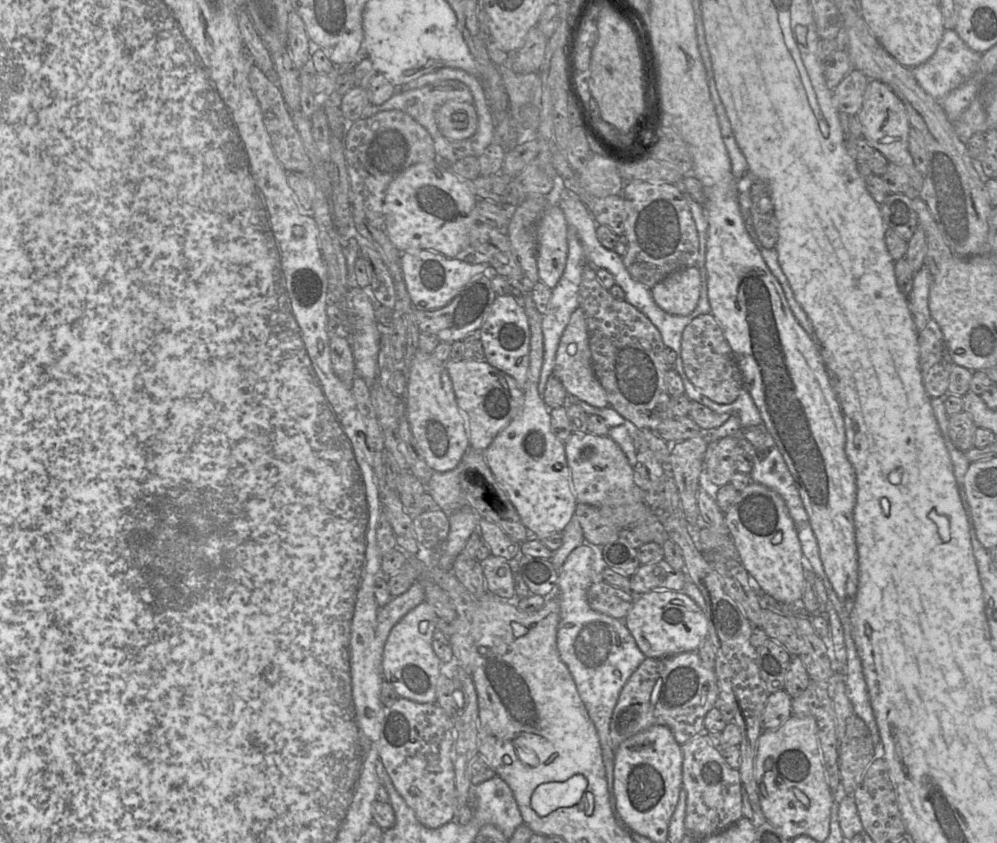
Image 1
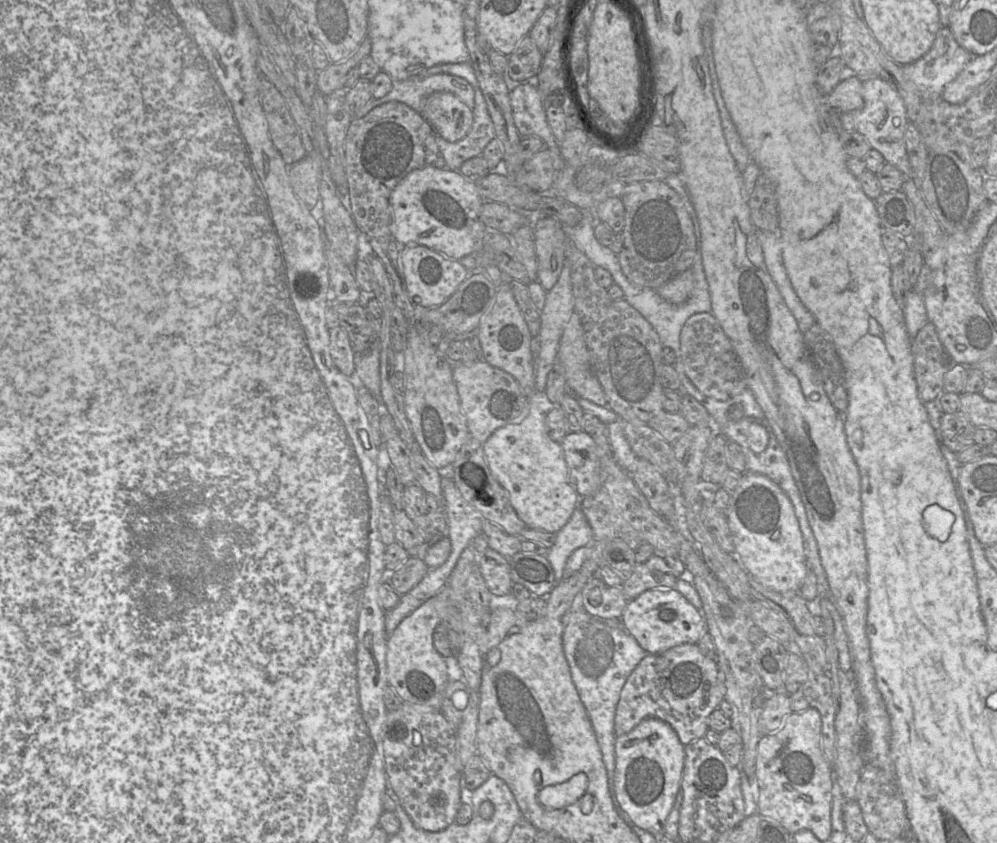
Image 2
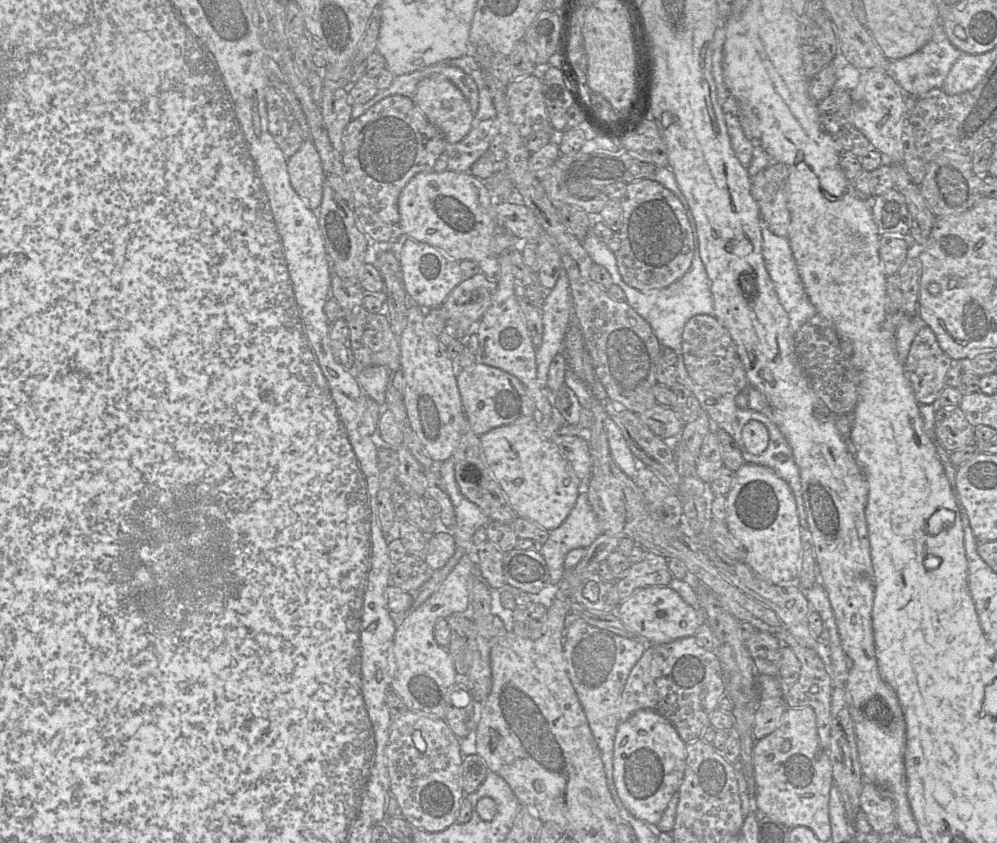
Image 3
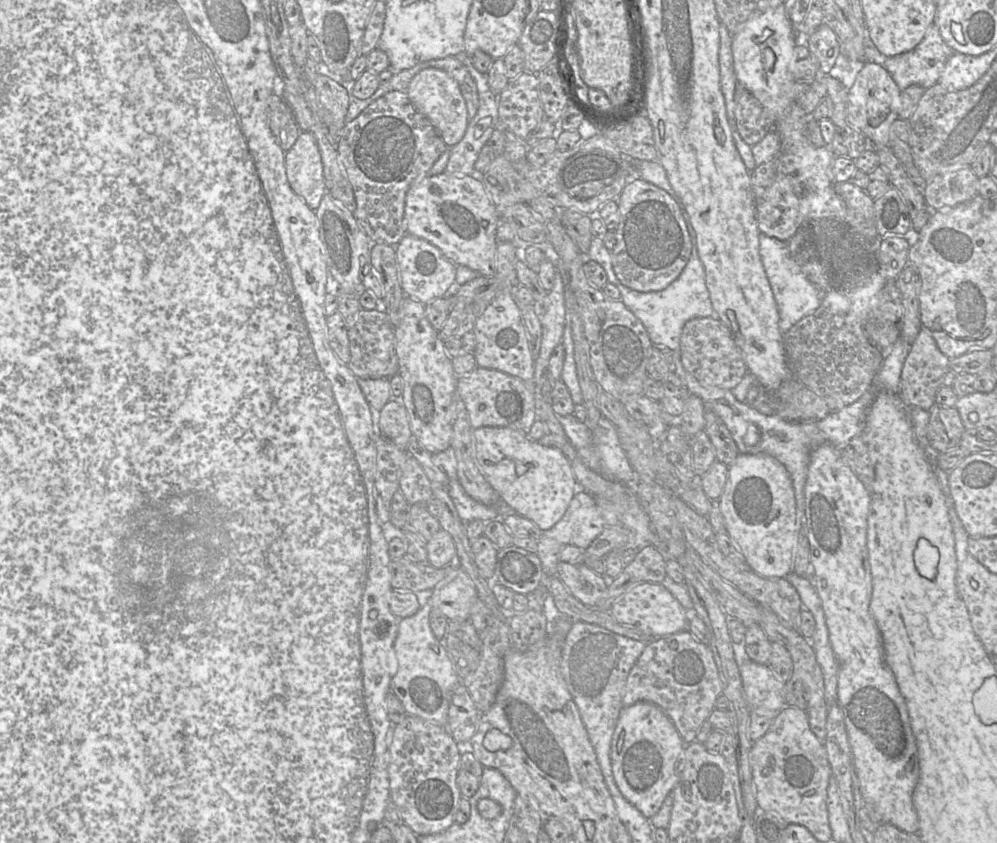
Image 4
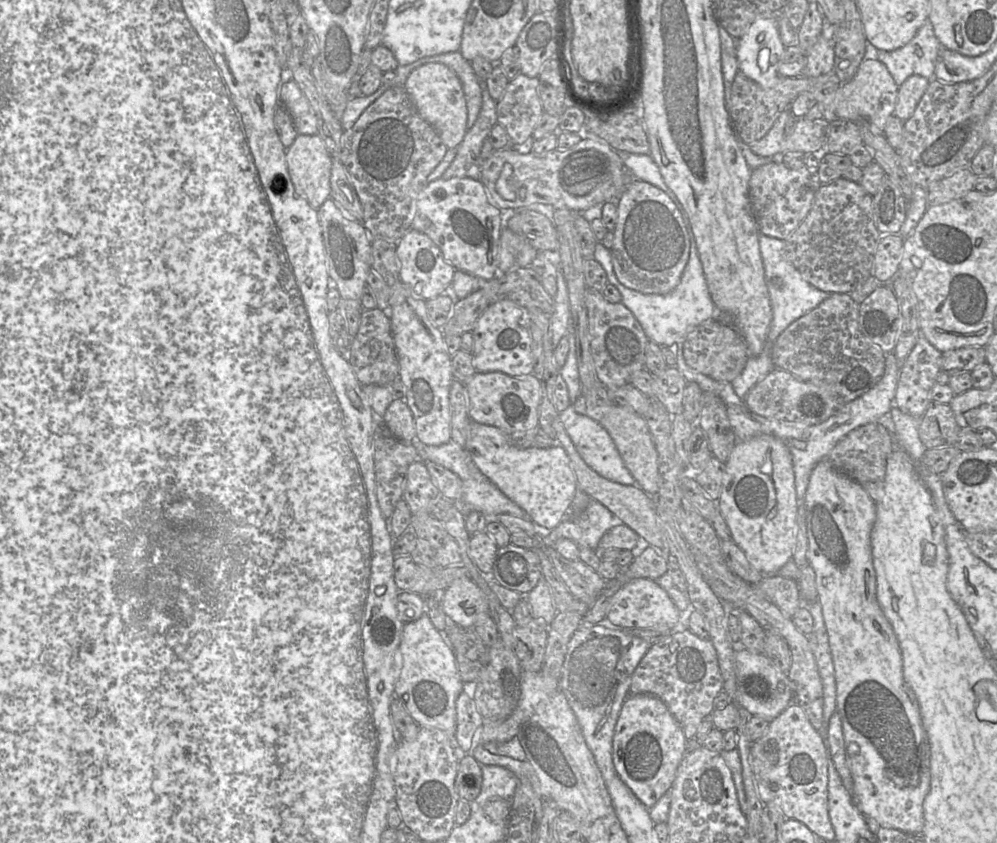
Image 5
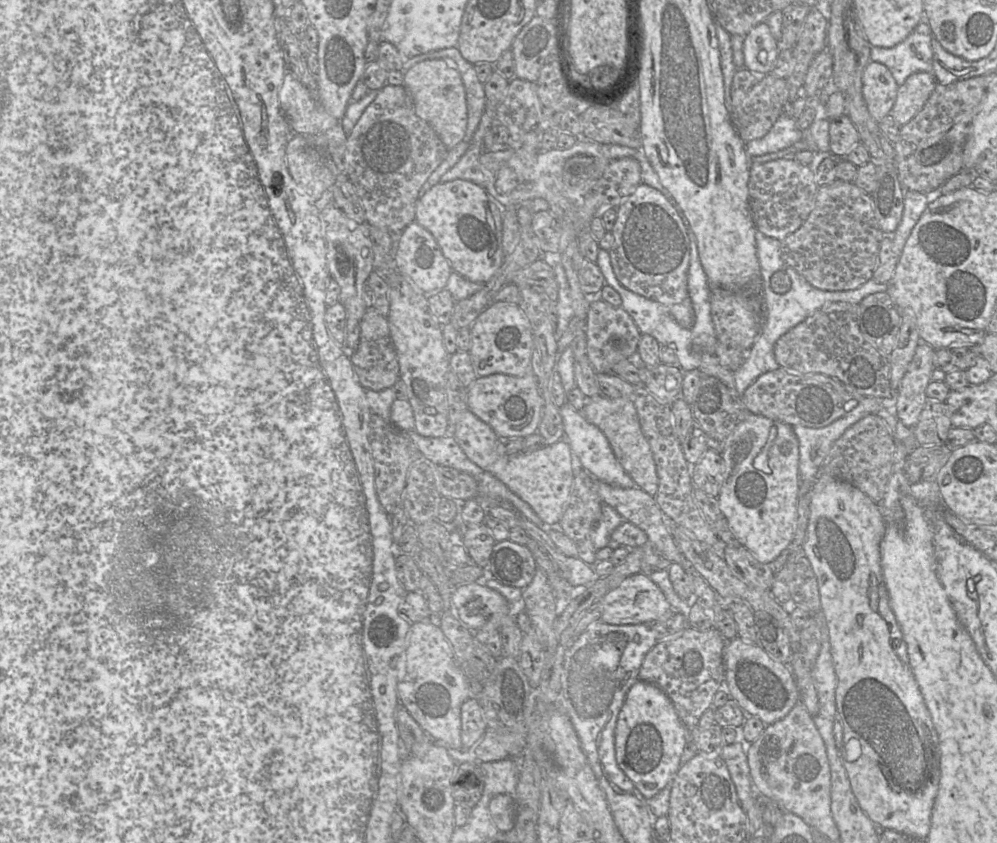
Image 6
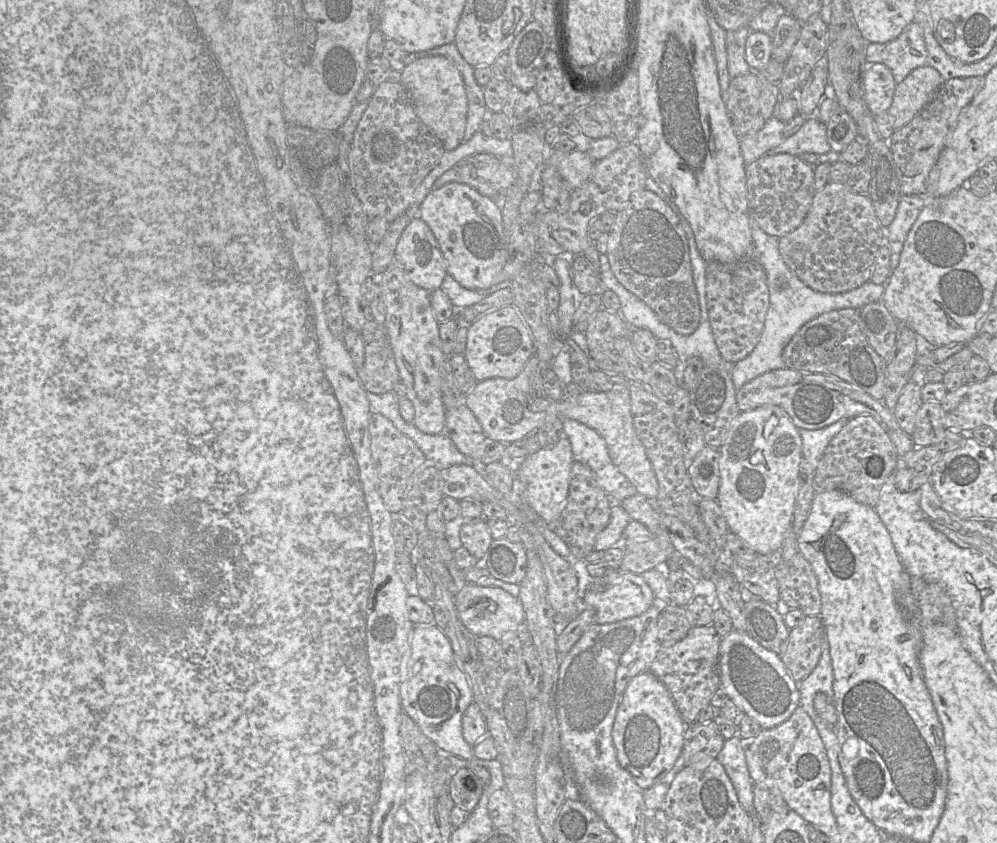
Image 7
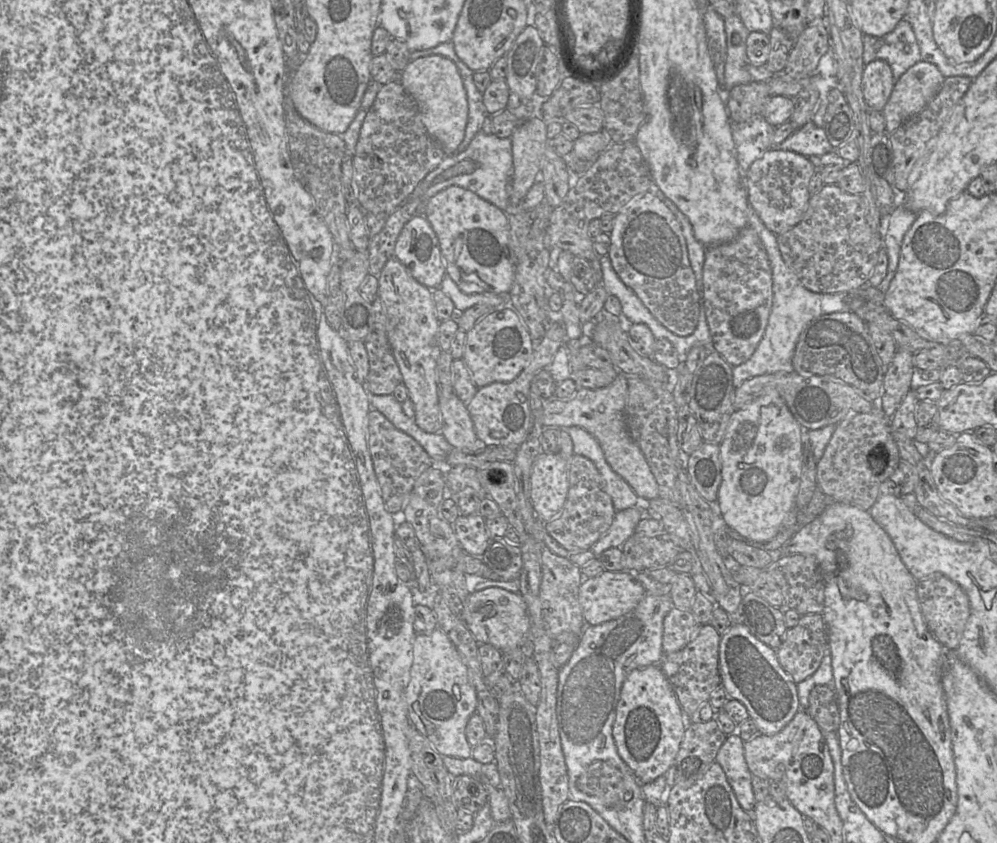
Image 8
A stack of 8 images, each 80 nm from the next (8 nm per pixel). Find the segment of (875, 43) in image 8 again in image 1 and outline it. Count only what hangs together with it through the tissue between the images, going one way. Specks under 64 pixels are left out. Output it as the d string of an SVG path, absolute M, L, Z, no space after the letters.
M945 30L943 37L932 57L912 69L919 85L934 99L942 100L950 91L961 86L976 72L981 54L973 51L960 38L955 30Z

